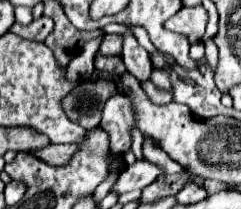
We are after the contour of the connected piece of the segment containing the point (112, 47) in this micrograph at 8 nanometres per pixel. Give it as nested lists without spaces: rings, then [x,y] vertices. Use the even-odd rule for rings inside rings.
[[[104,35],[98,55],[120,55],[122,53],[122,37],[120,35]]]

